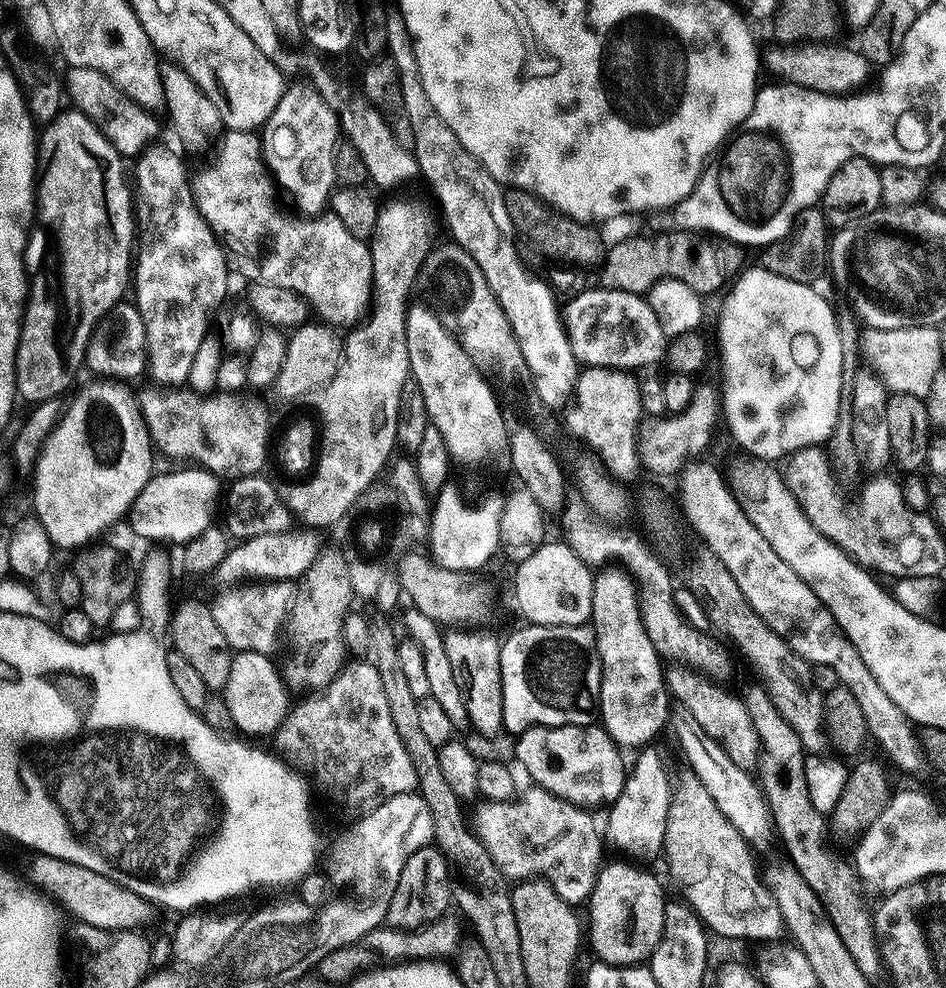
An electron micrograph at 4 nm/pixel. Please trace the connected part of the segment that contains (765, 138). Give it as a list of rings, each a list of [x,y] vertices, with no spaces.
[[[745,119],[740,129],[733,135],[733,138],[723,149],[724,156],[719,161],[719,188],[725,203],[735,214],[749,220],[766,220],[770,215],[778,211],[784,198],[788,196],[791,185],[791,174],[796,168],[790,158],[790,150],[784,138],[778,134],[777,129],[773,129],[770,123],[750,124]]]

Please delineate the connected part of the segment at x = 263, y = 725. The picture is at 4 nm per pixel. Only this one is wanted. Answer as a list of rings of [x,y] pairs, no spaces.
[[[236,652],[230,662],[230,672],[226,676],[226,682],[222,689],[222,697],[230,712],[230,718],[234,725],[235,731],[238,730],[245,737],[248,736],[269,736],[271,737],[280,730],[280,726],[287,719],[290,711],[288,704],[288,688],[277,661],[266,654],[257,652]]]

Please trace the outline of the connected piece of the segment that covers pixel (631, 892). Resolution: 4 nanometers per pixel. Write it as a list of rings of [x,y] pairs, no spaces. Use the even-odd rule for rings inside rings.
[[[608,864],[596,875],[596,884],[588,899],[590,920],[586,932],[664,932],[664,906],[666,897],[660,880],[652,872],[643,872],[632,864]]]

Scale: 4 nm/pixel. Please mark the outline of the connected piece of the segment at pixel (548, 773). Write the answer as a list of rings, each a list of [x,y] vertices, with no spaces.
[[[579,723],[547,728],[536,728],[517,737],[516,756],[533,779],[537,787],[560,797],[581,808],[593,808],[602,802],[611,805],[621,795],[627,779],[621,749],[609,738],[608,732],[601,726],[580,726]]]

